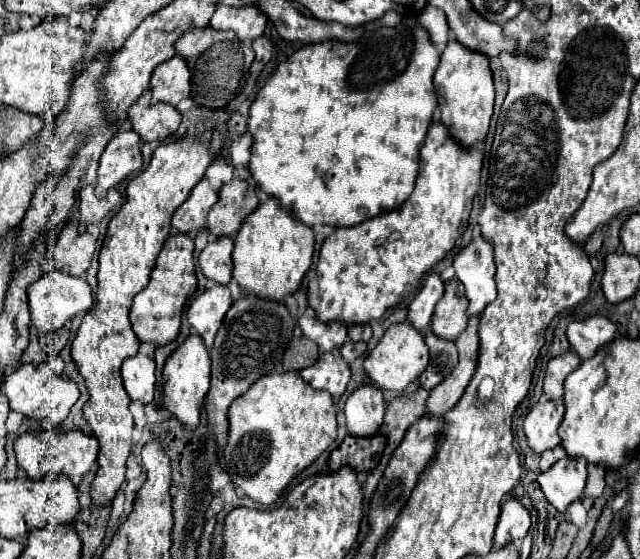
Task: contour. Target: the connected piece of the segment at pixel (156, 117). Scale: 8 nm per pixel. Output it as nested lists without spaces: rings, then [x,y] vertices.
[[[150,91],[130,107],[128,121],[144,141],[166,141],[176,133],[182,115],[172,105],[150,105]]]

